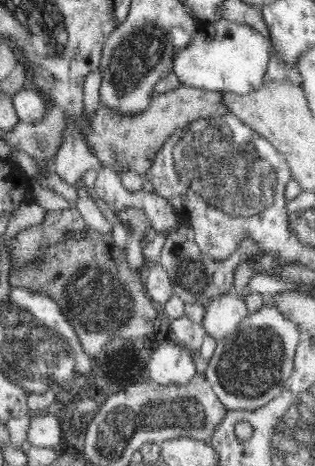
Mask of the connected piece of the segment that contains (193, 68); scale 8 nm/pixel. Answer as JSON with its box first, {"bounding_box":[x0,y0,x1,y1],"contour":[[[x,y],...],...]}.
{"bounding_box":[172,20,271,95],"contour":[[[219,20],[199,23],[200,32],[187,47],[175,54],[172,71],[182,86],[205,91],[245,95],[258,90],[266,80],[271,58],[267,37],[247,24]]]}

